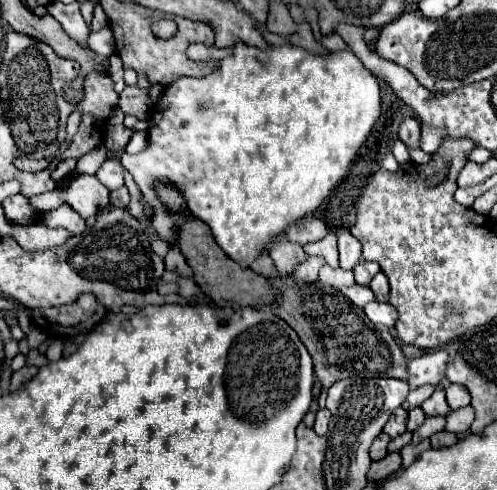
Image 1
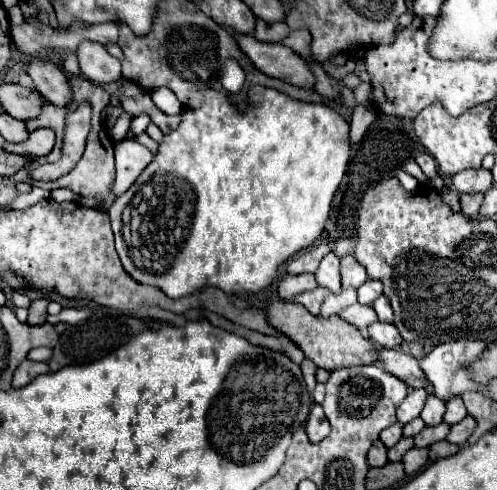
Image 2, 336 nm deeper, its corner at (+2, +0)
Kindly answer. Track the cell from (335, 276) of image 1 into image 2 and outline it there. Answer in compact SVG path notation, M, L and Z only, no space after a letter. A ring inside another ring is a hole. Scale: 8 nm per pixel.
M353 287L343 289L343 293L339 293L339 295L331 293L331 295L325 297L325 301L323 301L323 305L321 305L321 317L339 315L339 309L343 309L343 307L355 303L355 301L357 301L357 293L355 293Z

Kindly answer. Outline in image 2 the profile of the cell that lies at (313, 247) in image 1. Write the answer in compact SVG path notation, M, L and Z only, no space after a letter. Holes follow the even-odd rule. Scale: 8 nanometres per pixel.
M327 253L323 261L319 263L317 269L317 283L321 287L327 287L329 291L337 293L341 291L341 281L339 281L339 257L335 253Z

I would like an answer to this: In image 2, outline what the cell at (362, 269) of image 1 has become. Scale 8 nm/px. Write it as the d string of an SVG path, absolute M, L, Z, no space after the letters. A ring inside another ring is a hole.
M369 279L357 289L361 305L371 305L373 299L377 299L381 293L383 293L383 285L381 285L379 279Z

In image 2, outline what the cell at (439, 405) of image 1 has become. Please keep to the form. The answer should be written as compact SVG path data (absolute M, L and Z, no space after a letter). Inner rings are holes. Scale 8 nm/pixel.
M429 395L427 397L427 403L421 411L421 419L427 423L427 425L437 425L443 421L443 415L445 415L445 401Z

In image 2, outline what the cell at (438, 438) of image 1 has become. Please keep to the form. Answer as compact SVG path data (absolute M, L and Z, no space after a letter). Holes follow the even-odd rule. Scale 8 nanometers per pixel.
M437 441L433 447L429 447L429 457L431 461L437 461L439 457L449 457L459 451L459 445L453 445L449 441Z

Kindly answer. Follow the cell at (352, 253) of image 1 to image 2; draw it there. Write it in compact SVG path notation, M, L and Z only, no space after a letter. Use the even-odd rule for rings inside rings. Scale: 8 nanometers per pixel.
M353 255L341 257L341 283L343 287L359 287L367 281L367 271Z

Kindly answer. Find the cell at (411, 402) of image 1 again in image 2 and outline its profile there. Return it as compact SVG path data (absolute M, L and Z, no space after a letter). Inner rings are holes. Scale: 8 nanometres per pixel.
M411 389L405 397L405 401L397 407L397 421L401 421L403 425L409 423L411 419L421 415L421 409L425 405L427 399L427 391L425 389Z

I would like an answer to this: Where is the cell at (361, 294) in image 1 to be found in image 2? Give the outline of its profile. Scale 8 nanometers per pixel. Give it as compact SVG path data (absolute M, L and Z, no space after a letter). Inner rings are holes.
M353 303L353 305L345 307L339 315L341 315L347 323L351 323L351 325L355 325L355 327L369 327L369 323L377 321L377 315L375 315L373 307L361 305L361 303Z

